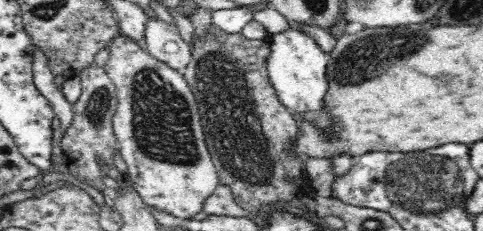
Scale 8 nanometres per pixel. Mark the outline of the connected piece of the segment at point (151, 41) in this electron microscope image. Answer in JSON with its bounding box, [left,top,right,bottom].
[141,16,191,71]

